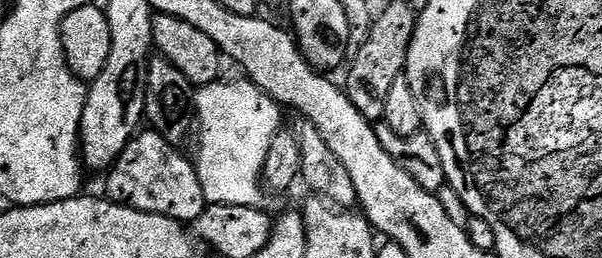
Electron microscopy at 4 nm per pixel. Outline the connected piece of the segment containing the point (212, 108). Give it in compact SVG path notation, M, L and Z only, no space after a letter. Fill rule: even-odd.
M225 82L210 83L209 86L200 88L195 95L195 123L199 131L201 127L201 136L197 139L197 159L195 158L197 176L205 190L206 204L226 203L260 208L261 202L267 198L261 182L261 170L269 160L271 141L282 130L283 111L270 95L263 93L263 89L253 83Z

